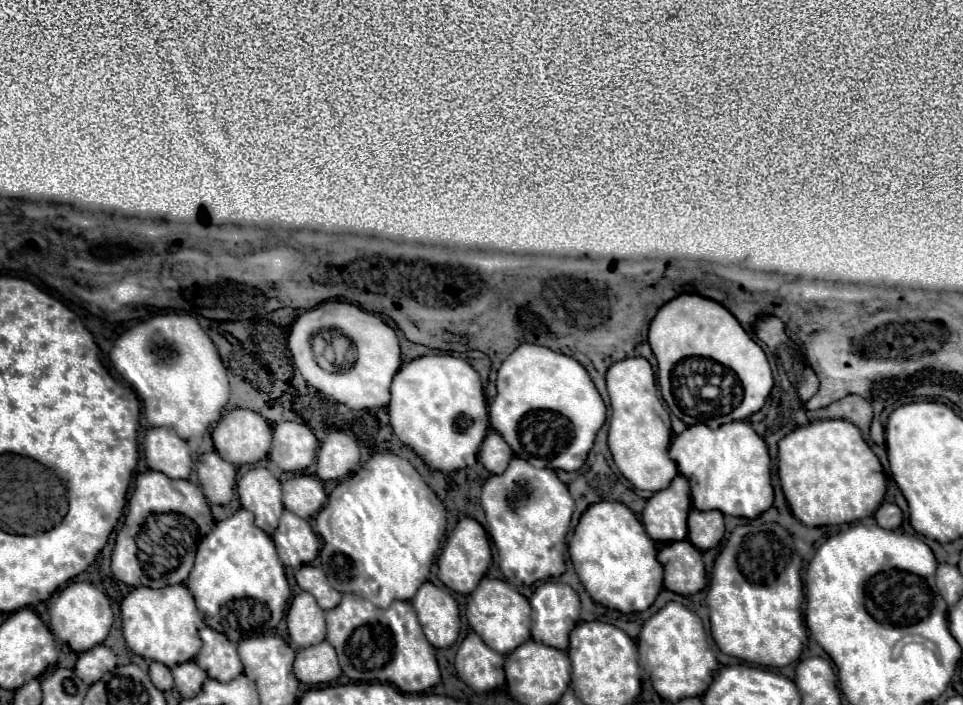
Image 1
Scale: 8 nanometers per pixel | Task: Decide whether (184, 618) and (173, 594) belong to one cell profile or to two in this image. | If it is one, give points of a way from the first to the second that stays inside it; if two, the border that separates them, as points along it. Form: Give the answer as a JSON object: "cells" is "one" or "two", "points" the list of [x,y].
{"cells":"one","points":[[186,612]]}

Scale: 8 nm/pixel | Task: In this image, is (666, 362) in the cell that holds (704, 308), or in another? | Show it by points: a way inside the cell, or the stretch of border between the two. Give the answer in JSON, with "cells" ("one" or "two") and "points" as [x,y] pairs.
{"cells":"one","points":[[676,332]]}

